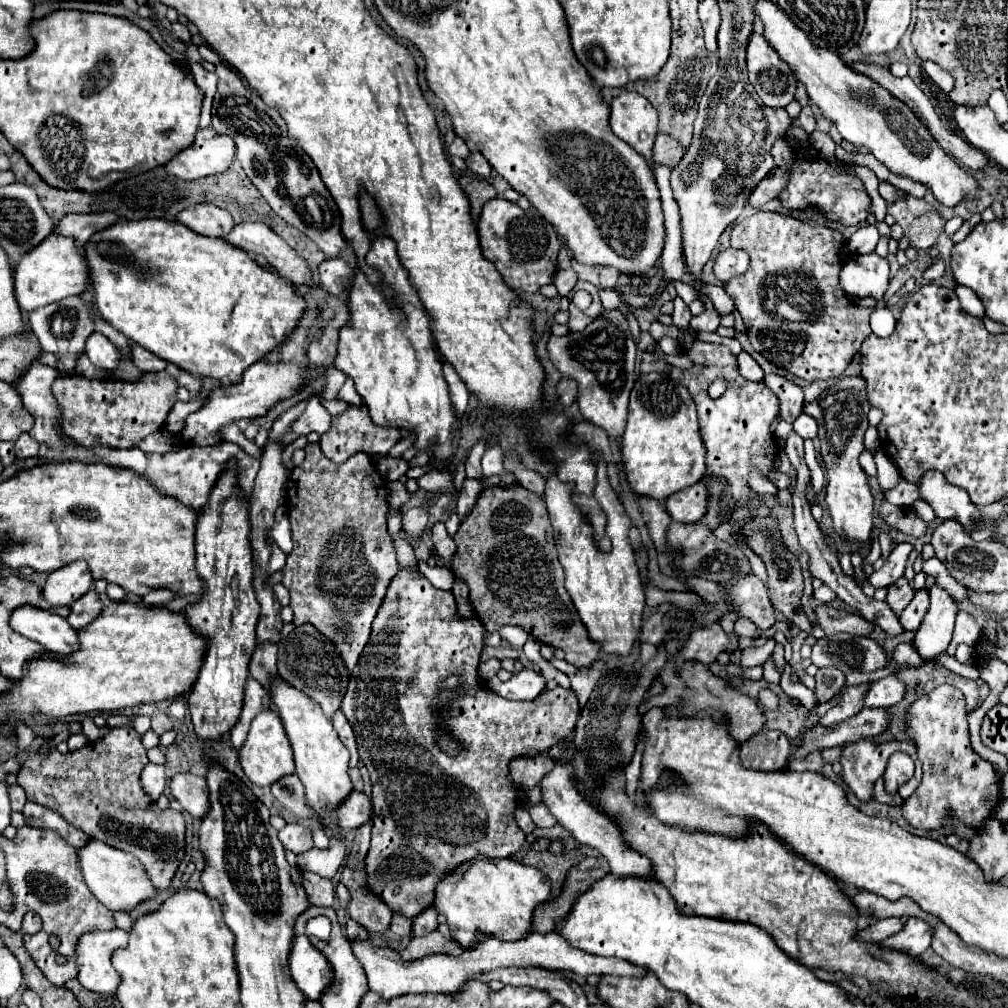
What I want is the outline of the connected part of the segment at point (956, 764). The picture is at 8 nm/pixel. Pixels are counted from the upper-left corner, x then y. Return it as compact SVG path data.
M942 684L930 694L920 696L912 704L910 712L910 730L914 732L918 758L924 766L924 778L918 790L900 806L904 818L920 830L936 830L952 816L972 828L980 828L982 822L994 814L992 808L1000 800L1000 778L996 776L992 764L982 760L970 748L962 692L954 686Z

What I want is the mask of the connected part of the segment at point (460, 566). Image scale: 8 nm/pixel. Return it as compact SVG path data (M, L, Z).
M520 484L490 486L482 490L474 510L462 520L454 542L458 546L458 552L454 556L454 572L470 586L470 602L486 630L496 632L502 626L520 626L540 644L560 648L568 664L576 668L592 666L600 650L598 646L594 646L594 642L590 642L586 628L582 626L564 588L564 570L556 556L548 510L536 494Z

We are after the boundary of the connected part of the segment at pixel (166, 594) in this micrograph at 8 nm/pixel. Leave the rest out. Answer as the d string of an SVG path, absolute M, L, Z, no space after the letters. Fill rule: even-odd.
M166 588L151 590L146 596L142 598L143 602L148 606L167 605L175 598L176 594Z

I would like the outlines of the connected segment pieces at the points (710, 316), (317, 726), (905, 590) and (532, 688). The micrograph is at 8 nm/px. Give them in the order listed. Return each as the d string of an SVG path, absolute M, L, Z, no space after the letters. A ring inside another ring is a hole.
M696 288L696 292L698 292L698 300L704 304L704 312L698 314L698 316L694 316L694 318L690 320L690 326L692 326L696 332L700 332L700 330L716 332L716 328L720 326L720 314L718 314L718 310L714 308L712 300L704 294L704 290Z
M280 678L274 680L272 690L272 704L276 712L282 716L286 734L290 738L294 760L296 760L296 774L304 784L306 790L306 804L316 812L318 820L322 822L322 828L328 832L328 836L342 834L336 818L336 808L350 796L352 782L348 776L348 750L340 742L332 722L322 714L322 708L306 698L300 690L294 690L292 686L286 686Z
M902 576L902 578L898 578L894 584L888 586L886 602L890 604L890 608L892 608L896 614L900 614L900 612L910 604L912 596L914 596L914 590L912 590L910 582Z
M524 668L522 672L514 674L508 682L500 682L498 676L494 676L488 680L488 684L494 694L508 700L534 700L546 688L546 680L542 678L542 674L532 668Z

